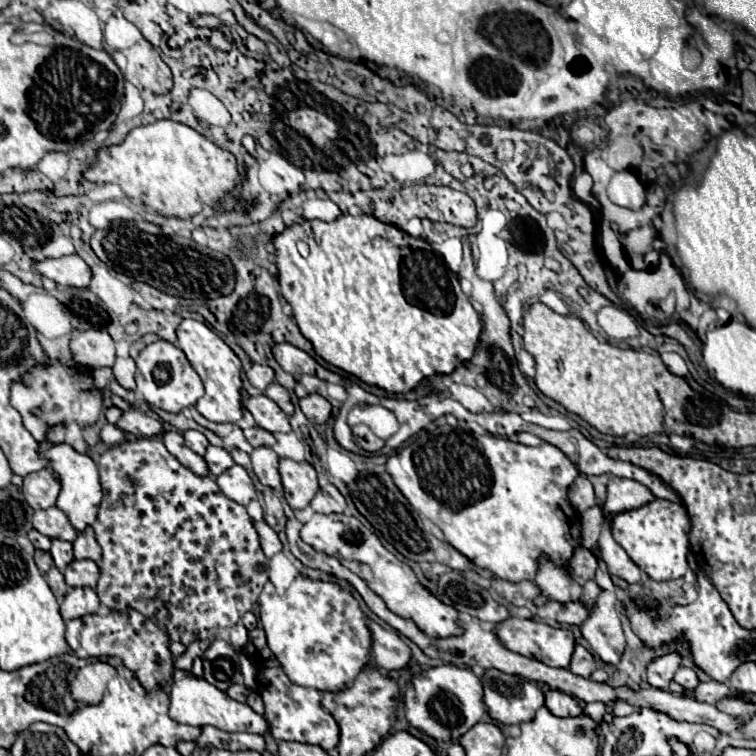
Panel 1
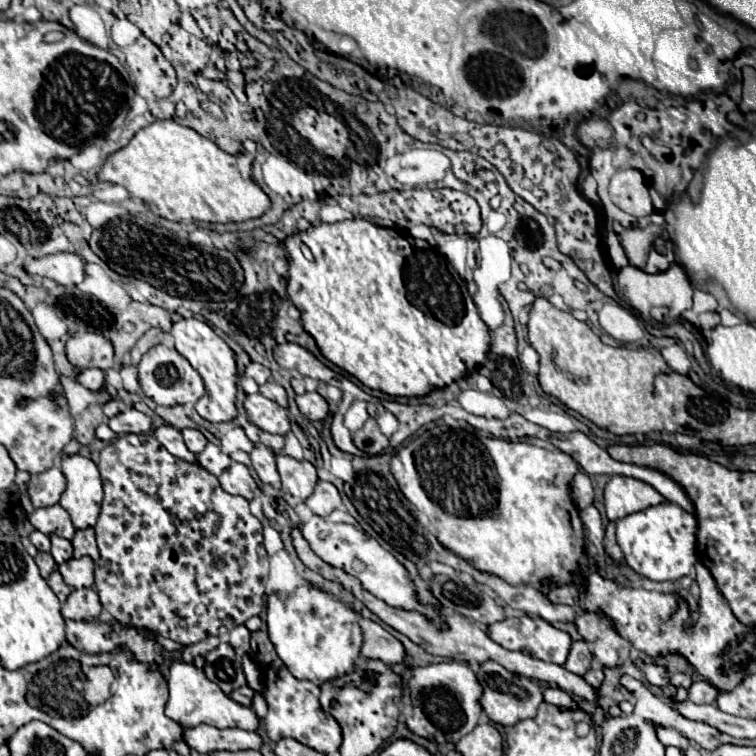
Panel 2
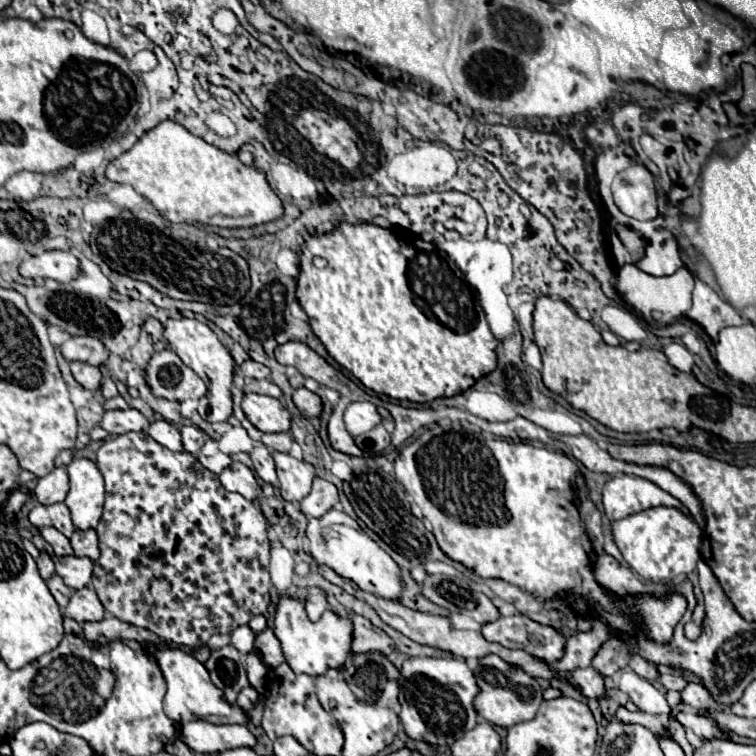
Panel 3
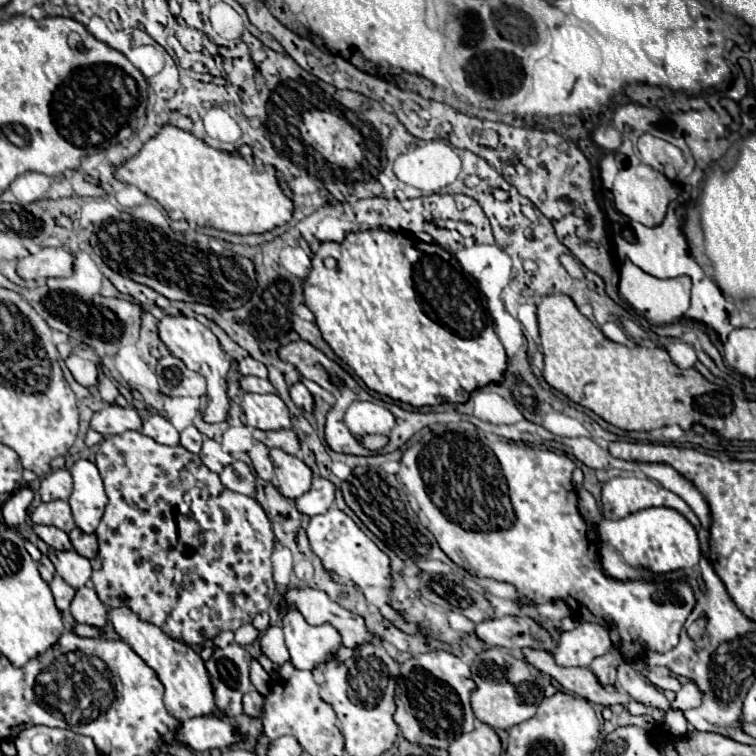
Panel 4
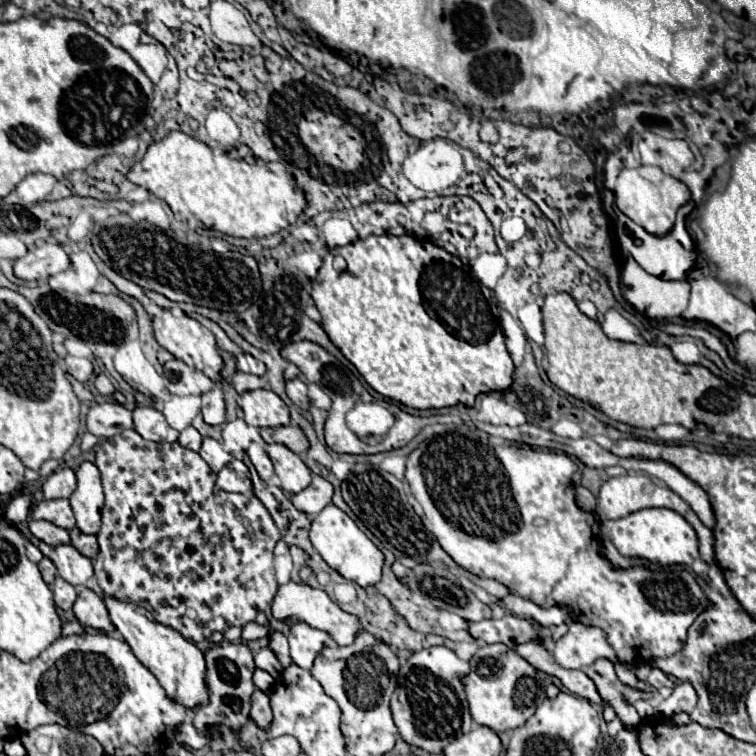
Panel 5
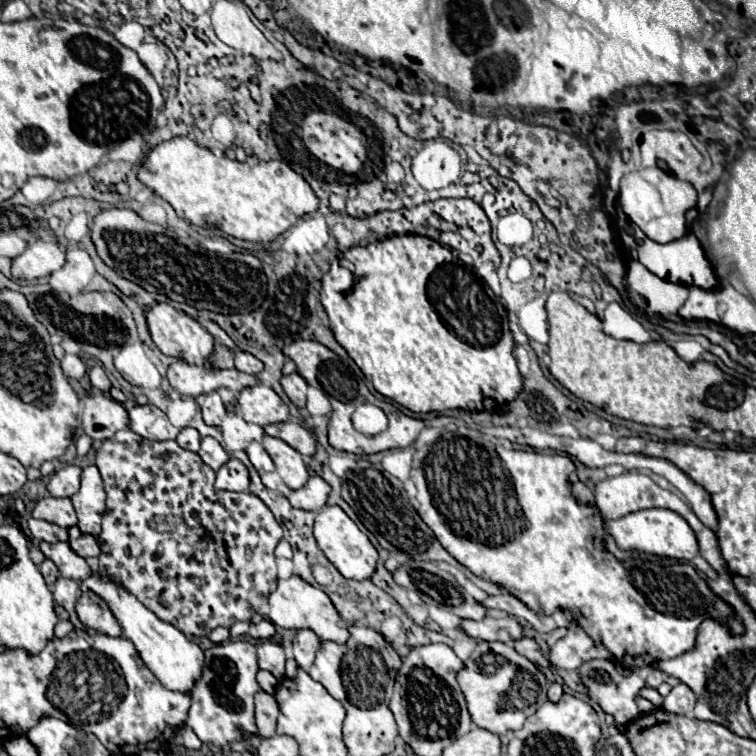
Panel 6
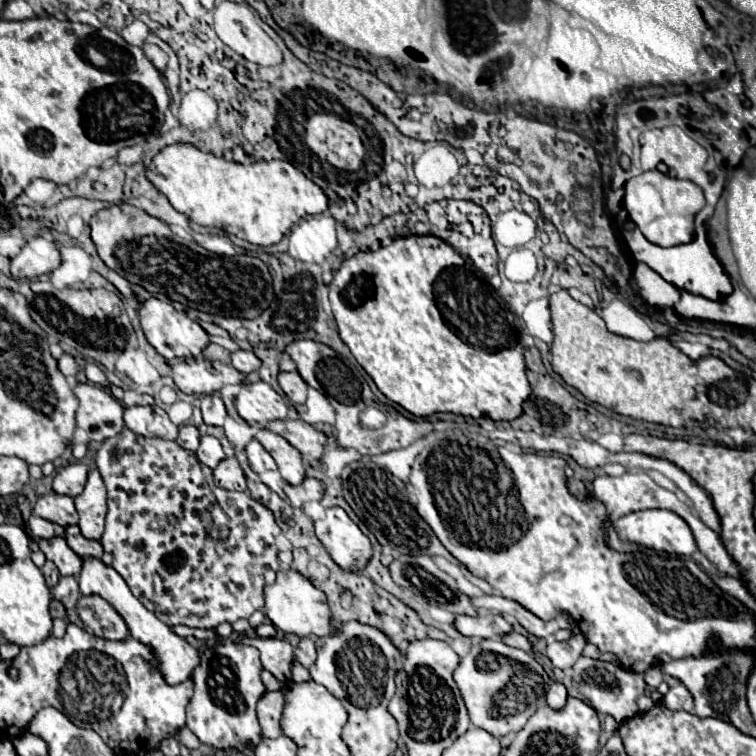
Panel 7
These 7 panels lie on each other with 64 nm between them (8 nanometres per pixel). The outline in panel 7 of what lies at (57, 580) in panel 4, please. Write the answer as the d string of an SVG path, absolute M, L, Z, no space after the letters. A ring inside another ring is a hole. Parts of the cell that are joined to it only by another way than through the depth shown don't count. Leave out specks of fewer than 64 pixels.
M62 576L60 582L58 582L58 584L54 586L54 590L52 590L52 596L54 596L56 600L60 600L66 608L74 608L76 602L78 602L78 598L80 598L82 594L80 594L80 590L78 590L78 582L76 582L74 576Z

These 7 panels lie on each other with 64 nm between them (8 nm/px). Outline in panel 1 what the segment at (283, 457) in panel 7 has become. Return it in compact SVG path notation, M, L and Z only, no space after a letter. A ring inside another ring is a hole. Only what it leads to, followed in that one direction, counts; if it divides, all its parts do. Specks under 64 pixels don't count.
M280 458L280 476L284 484L284 498L290 508L306 508L318 490L314 466L308 462Z

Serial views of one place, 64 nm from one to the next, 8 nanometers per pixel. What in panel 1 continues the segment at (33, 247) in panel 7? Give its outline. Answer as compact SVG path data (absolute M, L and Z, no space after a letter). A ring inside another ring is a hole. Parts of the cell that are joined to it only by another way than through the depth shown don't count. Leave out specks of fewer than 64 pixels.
M72 254L72 256L62 256L62 258L48 258L48 260L42 260L42 262L34 262L34 268L54 280L56 284L60 286L76 286L76 288L86 288L90 278L92 278L92 272L88 268L88 264L78 256L78 254Z

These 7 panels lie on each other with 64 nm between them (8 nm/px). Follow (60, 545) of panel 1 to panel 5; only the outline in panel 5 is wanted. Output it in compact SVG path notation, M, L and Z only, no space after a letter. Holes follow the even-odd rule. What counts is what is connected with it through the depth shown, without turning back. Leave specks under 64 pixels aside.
M30 520L30 532L50 544L50 546L58 546L58 544L70 544L70 536L68 536L68 530L64 528L58 528L54 526L52 522L46 522L46 520Z

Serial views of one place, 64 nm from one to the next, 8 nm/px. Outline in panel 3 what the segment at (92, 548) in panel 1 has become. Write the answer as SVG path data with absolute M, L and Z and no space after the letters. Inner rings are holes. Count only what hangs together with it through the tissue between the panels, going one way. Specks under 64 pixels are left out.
M74 530L72 538L72 548L74 548L74 554L76 556L86 556L90 560L96 560L100 556L98 552L98 538L96 538L96 532L94 530Z

